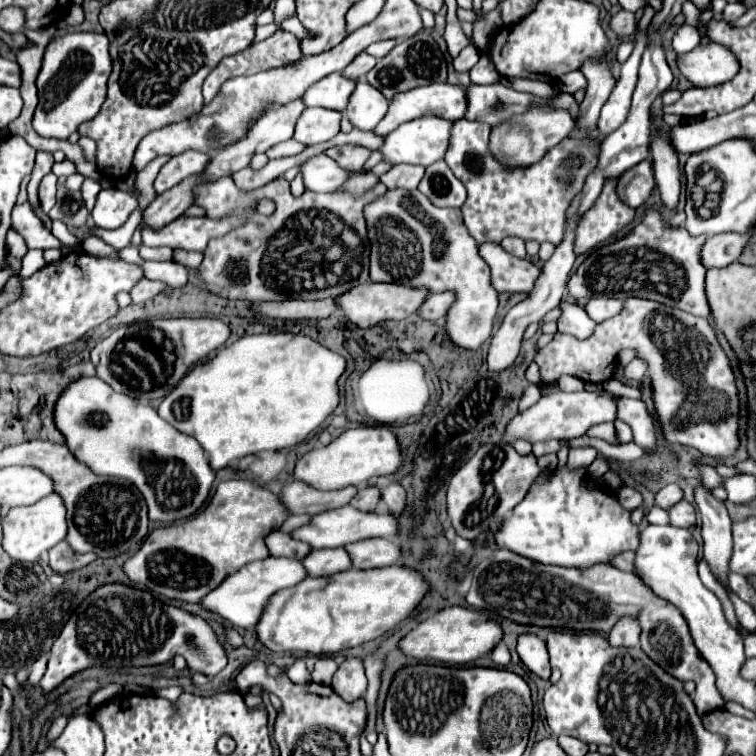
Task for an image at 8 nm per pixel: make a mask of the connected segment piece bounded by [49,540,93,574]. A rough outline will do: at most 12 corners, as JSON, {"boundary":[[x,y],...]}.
{"boundary":[[65,540],[49,550],[57,574],[79,570],[93,558],[73,552]]}

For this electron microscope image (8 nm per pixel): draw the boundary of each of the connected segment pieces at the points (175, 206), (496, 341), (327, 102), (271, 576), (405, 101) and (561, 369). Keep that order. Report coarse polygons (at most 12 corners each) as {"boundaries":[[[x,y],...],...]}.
{"boundaries":[[[195,176],[159,194],[145,210],[141,230],[161,230],[191,204]],[[571,230],[545,262],[533,292],[491,338],[487,366],[507,370],[523,334],[557,308],[575,254]],[[335,72],[303,94],[307,106],[343,112],[357,80]],[[293,558],[251,562],[201,606],[255,628],[271,596],[309,578]],[[431,84],[397,94],[377,134],[427,114],[461,120],[467,88]],[[631,298],[587,340],[557,332],[543,382],[649,362],[665,440],[739,448],[741,404],[715,324]]]}

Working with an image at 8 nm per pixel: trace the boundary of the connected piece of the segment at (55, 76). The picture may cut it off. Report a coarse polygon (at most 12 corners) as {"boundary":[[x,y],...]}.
{"boundary":[[97,32],[47,44],[33,128],[67,140],[107,98]]}

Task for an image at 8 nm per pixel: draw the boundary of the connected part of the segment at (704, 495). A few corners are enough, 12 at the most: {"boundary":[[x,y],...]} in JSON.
{"boundary":[[699,482],[703,558],[727,582],[731,518],[725,502]]}

